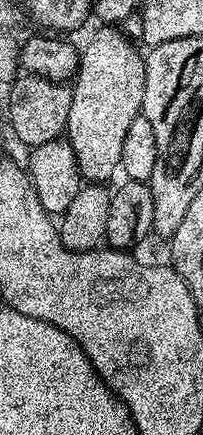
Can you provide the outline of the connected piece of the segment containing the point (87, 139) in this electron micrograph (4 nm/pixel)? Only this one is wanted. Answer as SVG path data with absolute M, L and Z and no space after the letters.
M102 27L90 37L90 42L80 49L78 74L75 75L70 94L72 107L68 111L68 123L64 134L76 155L76 167L80 171L83 182L106 183L109 177L119 172L124 151L124 135L128 135L128 126L132 119L139 117L144 103L144 79L146 78L146 58L121 33L118 27Z

